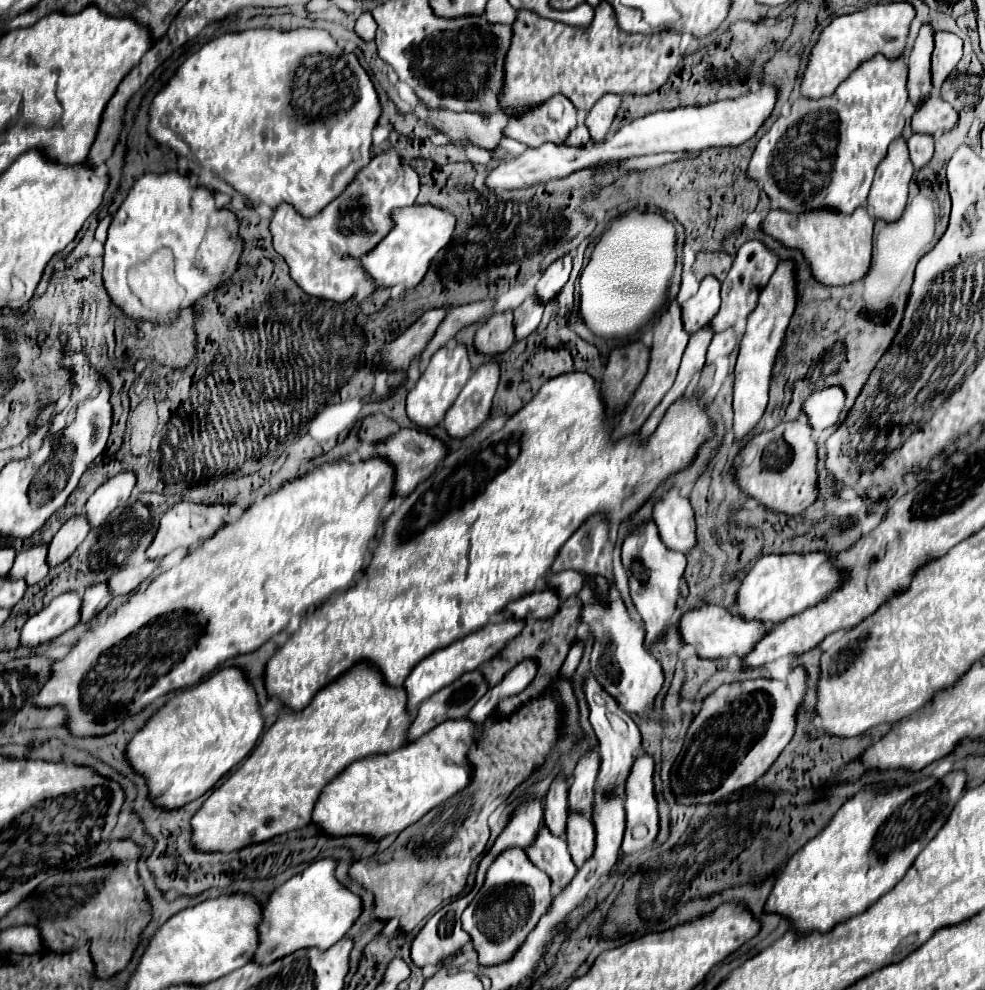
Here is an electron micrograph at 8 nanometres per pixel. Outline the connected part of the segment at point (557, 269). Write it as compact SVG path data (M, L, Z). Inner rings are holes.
M569 255L551 263L551 267L547 267L543 271L541 279L535 285L535 297L539 297L539 301L543 301L543 305L551 303L561 293L563 285L569 279L569 273L571 273L571 257Z

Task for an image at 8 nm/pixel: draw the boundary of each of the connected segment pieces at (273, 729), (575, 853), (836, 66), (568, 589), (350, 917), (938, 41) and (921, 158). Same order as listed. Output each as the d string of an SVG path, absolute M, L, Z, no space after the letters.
M355 665L349 673L339 677L321 689L313 701L299 713L283 713L257 741L255 751L243 761L243 765L219 785L201 809L191 819L191 843L205 853L229 853L247 845L269 841L277 835L303 829L311 821L311 813L321 789L333 781L347 765L379 753L391 753L405 745L405 733L411 723L411 715L405 711L405 689L389 687L383 675L371 665Z
M569 809L565 837L569 843L569 853L573 863L581 867L595 849L595 829L593 829L591 817L587 813L577 813Z
M887 3L873 5L863 11L843 15L831 21L831 25L821 33L817 45L811 51L811 61L807 65L801 91L809 99L827 97L835 93L835 89L863 63L875 55L883 55L887 59L897 59L905 53L905 43L909 35L909 25L915 17L915 9L911 3Z
M561 571L561 573L549 573L545 579L547 587L559 589L561 601L565 601L567 597L571 597L573 593L579 593L581 587L585 583L585 577L577 571Z
M333 859L315 861L269 895L269 901L263 907L263 921L259 923L259 949L255 949L253 961L267 965L291 951L295 953L307 947L317 947L319 951L329 949L347 933L347 929L353 927L361 913L359 899L337 883L333 871Z
M935 33L935 51L931 63L931 83L935 89L953 73L963 55L963 41L953 33Z
M911 135L907 139L907 147L909 147L909 157L915 169L921 169L929 163L931 155L933 155L933 137L931 135Z

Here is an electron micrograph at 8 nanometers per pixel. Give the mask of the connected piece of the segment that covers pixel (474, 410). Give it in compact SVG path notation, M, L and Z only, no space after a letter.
M485 363L471 375L443 419L443 427L451 439L465 439L489 417L491 399L497 391L497 383L497 363Z

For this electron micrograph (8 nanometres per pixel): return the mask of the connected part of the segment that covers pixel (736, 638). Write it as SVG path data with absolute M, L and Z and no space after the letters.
M703 605L699 609L687 611L679 619L677 629L681 633L683 643L693 645L697 657L701 659L721 659L721 657L733 657L733 655L743 657L765 635L765 625L761 625L759 621L745 621L733 615L731 611L727 611L725 607L717 607L717 605Z

